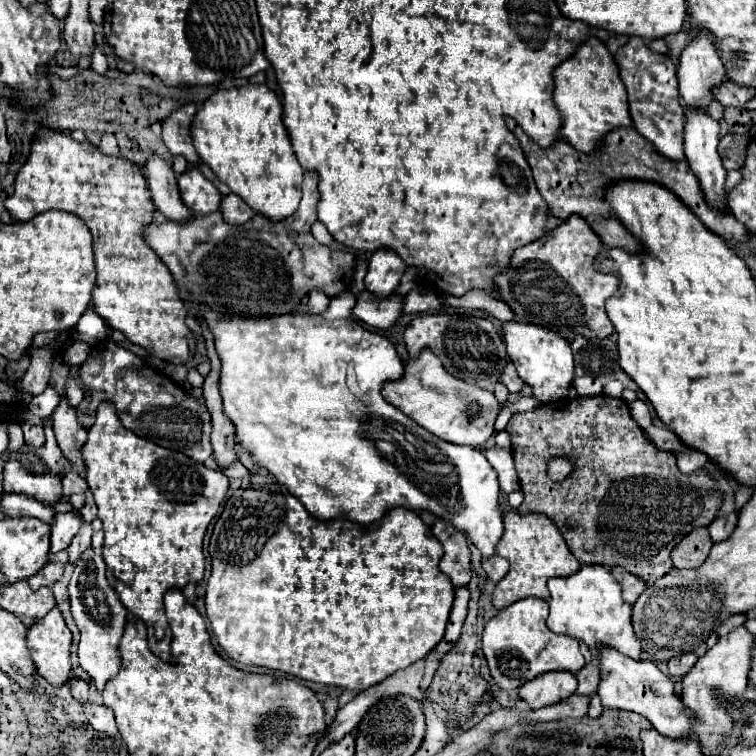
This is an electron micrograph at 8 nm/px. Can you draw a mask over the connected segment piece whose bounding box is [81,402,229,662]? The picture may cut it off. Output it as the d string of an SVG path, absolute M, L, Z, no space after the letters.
M103 402L97 410L95 424L89 428L89 438L81 450L87 464L87 484L95 494L99 506L99 520L103 522L105 542L103 542L103 560L107 564L107 580L117 592L121 604L147 626L149 648L161 660L169 662L171 654L171 632L165 618L163 596L171 588L185 588L189 582L199 584L205 574L205 556L203 556L203 536L211 518L219 512L219 506L227 494L229 478L221 470L209 470L193 458L161 448L135 436L125 430L113 410L113 404Z

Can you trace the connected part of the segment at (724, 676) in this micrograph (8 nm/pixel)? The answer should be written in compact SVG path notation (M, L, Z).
M745 626L735 628L733 632L721 636L717 644L697 660L691 672L683 678L683 702L695 710L695 732L699 744L705 754L713 754L723 746L723 740L733 730L733 722L729 714L723 710L723 700L713 696L713 690L721 690L723 694L743 694L747 688L747 674L751 668L751 648L755 644L755 636L747 632Z

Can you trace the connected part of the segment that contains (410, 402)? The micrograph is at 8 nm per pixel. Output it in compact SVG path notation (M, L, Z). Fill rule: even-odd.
M423 350L419 358L409 360L403 378L383 386L383 398L441 440L473 448L485 446L495 434L495 418L501 408L491 392L447 374L431 350Z

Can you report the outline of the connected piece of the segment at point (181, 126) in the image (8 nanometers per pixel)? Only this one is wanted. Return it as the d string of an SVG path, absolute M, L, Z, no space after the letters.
M191 104L179 108L163 122L163 142L169 148L173 156L183 156L189 164L199 164L197 150L193 148L191 140L191 122L195 116L195 110L189 108Z

